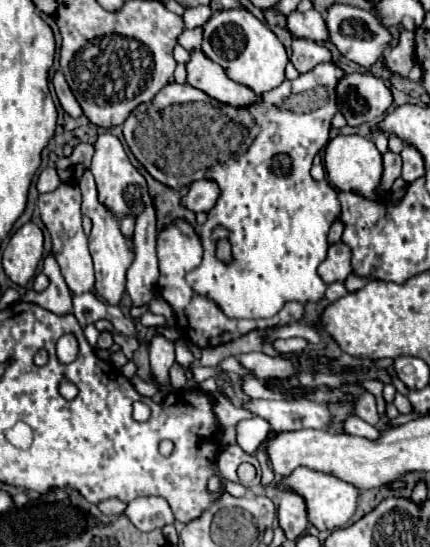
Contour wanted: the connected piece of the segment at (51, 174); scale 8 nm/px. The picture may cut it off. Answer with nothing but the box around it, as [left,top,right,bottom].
[35,166,61,192]

